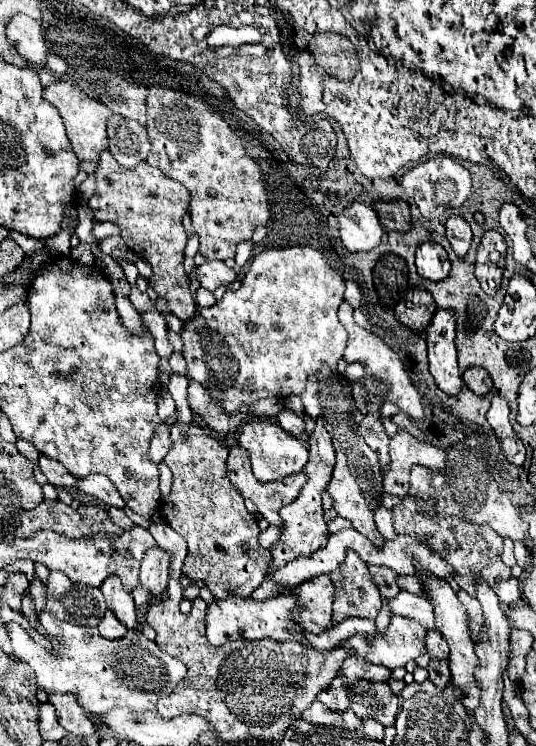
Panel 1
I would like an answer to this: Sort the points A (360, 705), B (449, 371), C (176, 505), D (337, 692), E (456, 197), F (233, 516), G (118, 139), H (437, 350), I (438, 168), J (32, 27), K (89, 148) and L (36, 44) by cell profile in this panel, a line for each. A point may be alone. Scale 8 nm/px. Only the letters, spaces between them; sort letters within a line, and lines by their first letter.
A
B H
C F
D
E I
G
J L
K

